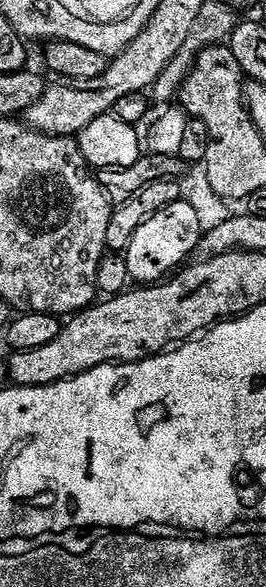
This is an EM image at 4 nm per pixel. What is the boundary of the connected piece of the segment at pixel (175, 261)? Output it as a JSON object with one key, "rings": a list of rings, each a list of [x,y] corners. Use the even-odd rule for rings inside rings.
{"rings":[[[188,201],[159,209],[151,221],[139,225],[135,237],[131,237],[131,245],[123,252],[130,280],[137,285],[156,285],[172,276],[186,262],[184,259],[196,252],[202,234],[201,215]]]}

